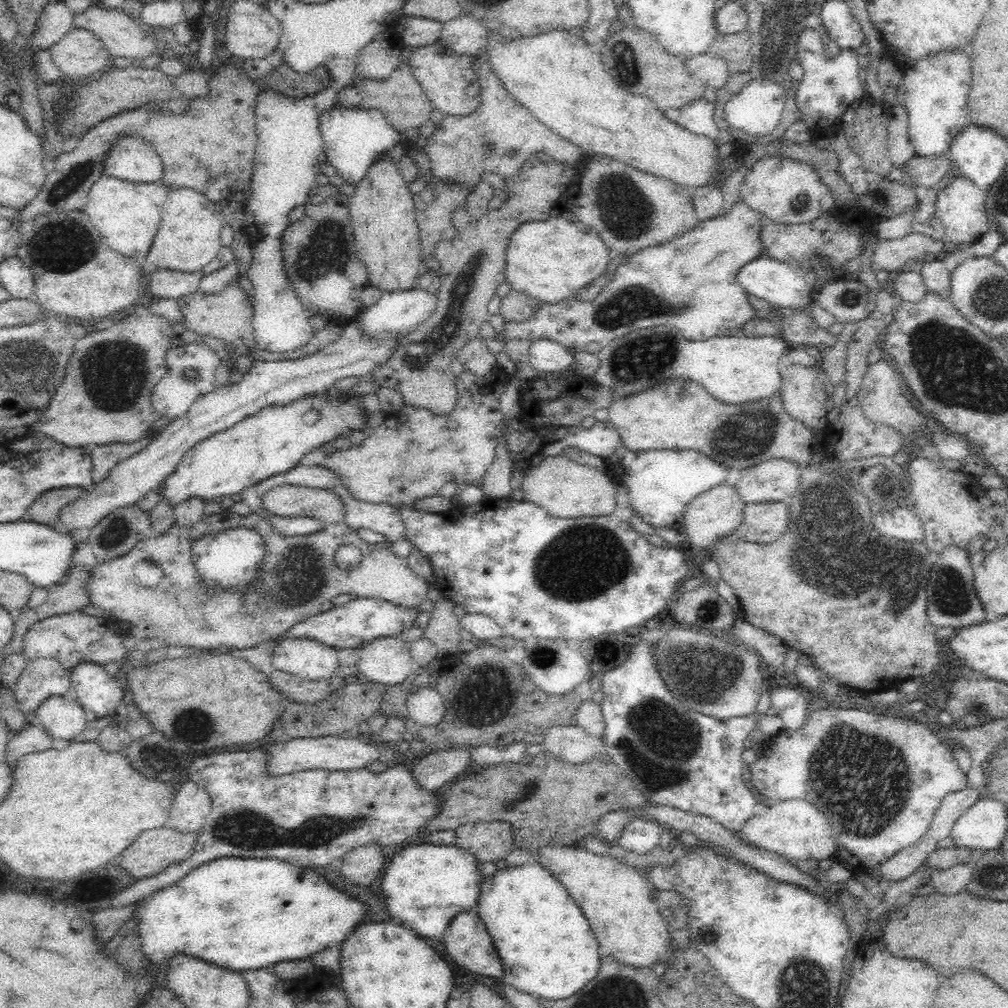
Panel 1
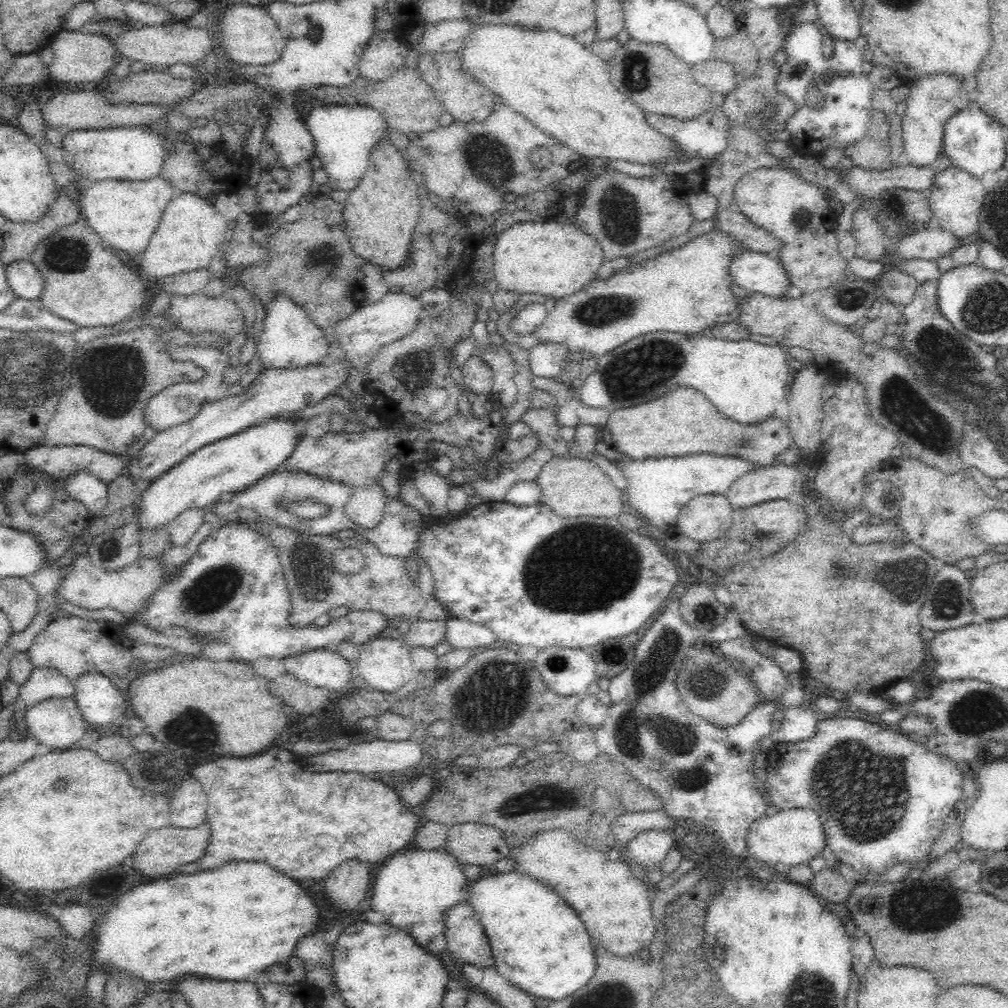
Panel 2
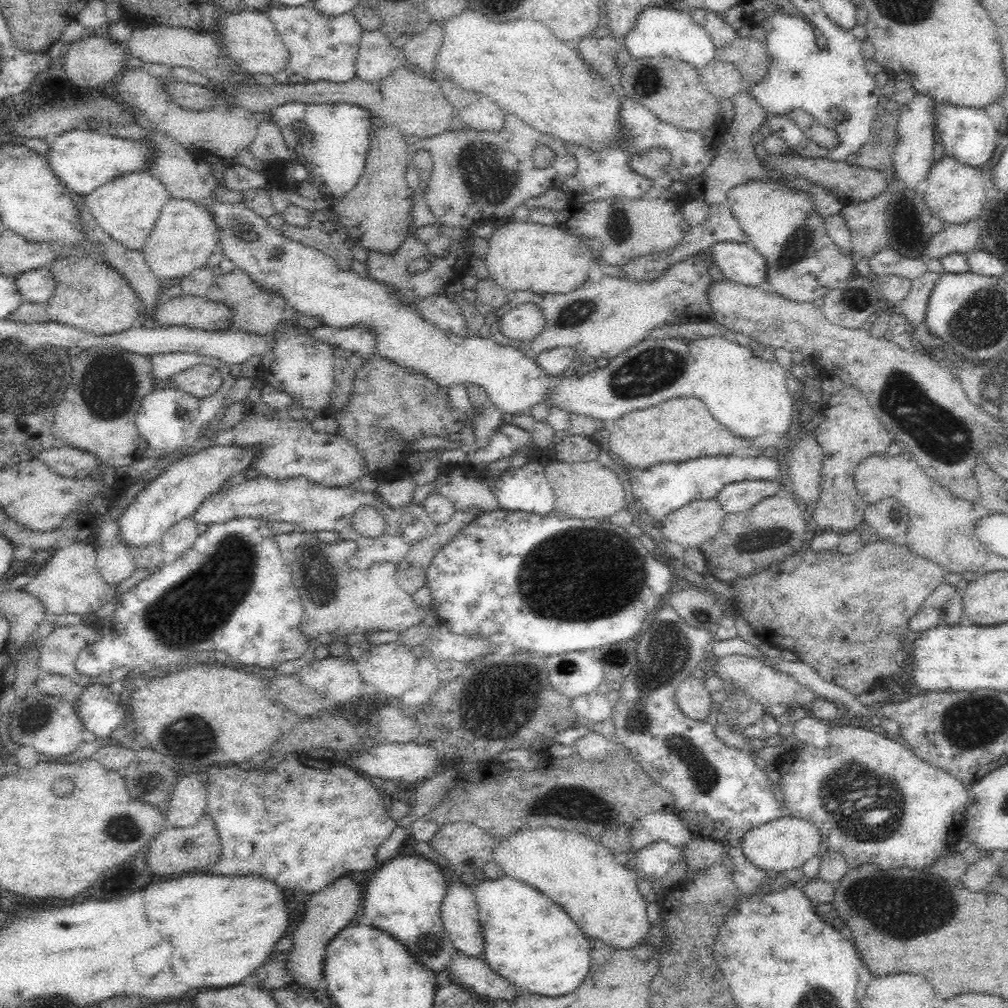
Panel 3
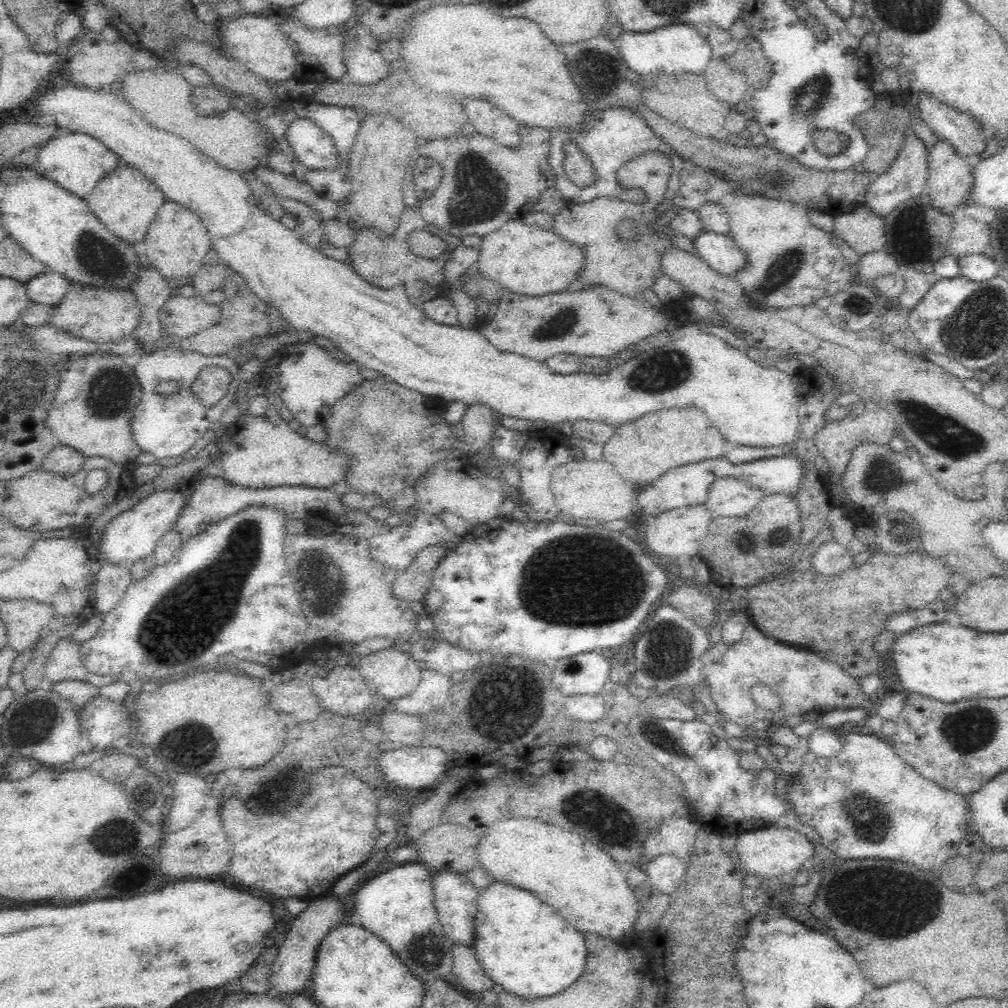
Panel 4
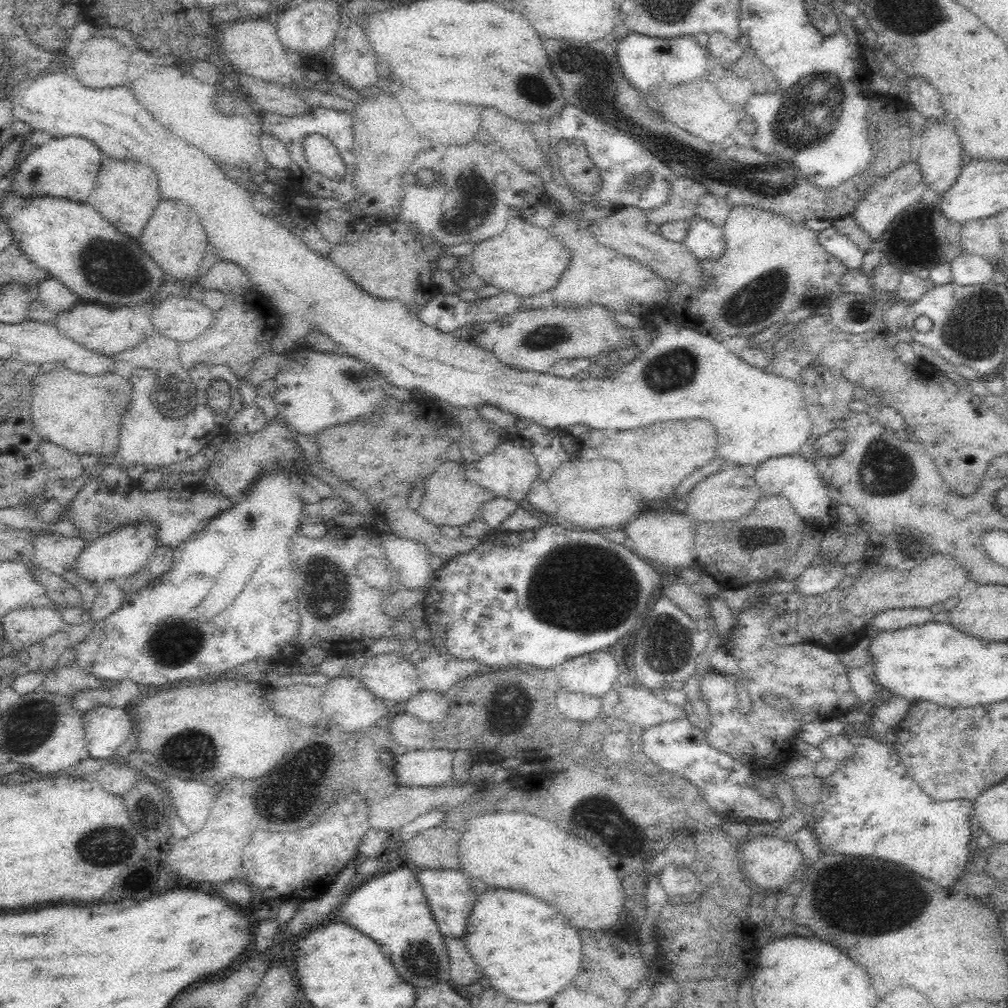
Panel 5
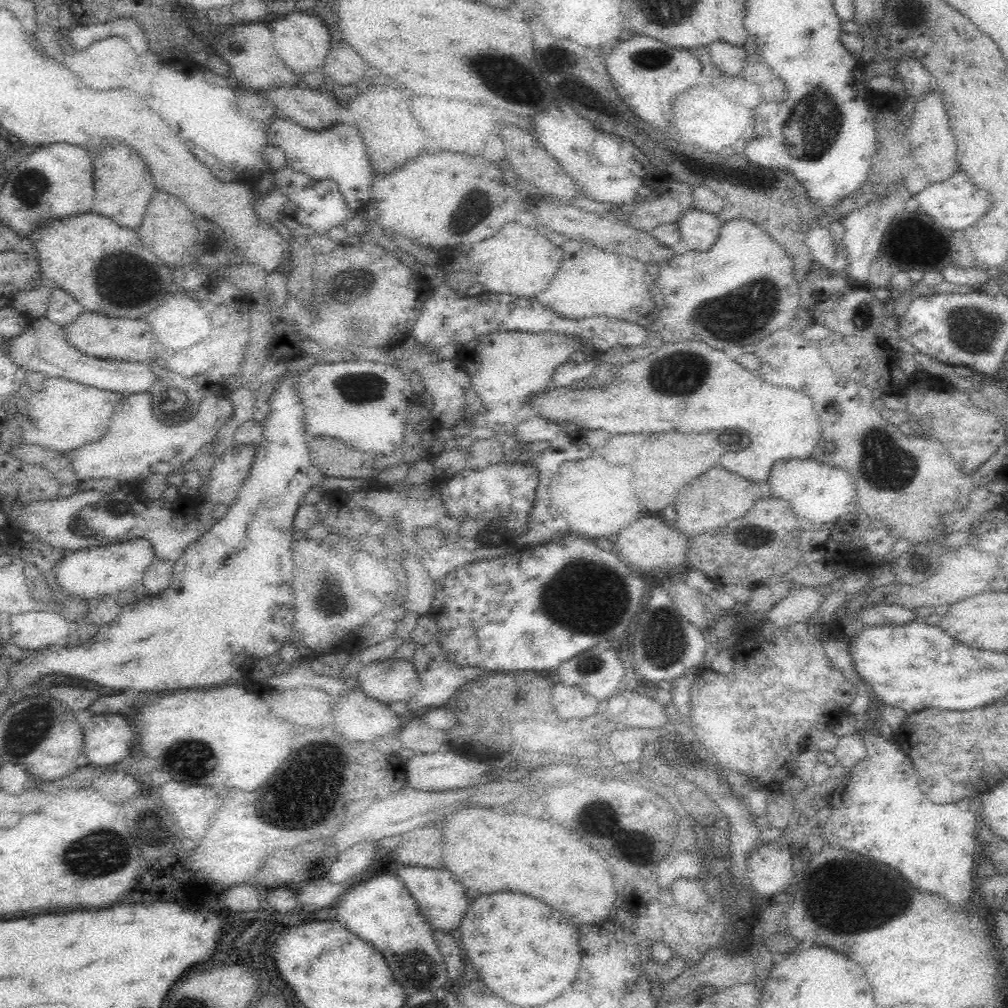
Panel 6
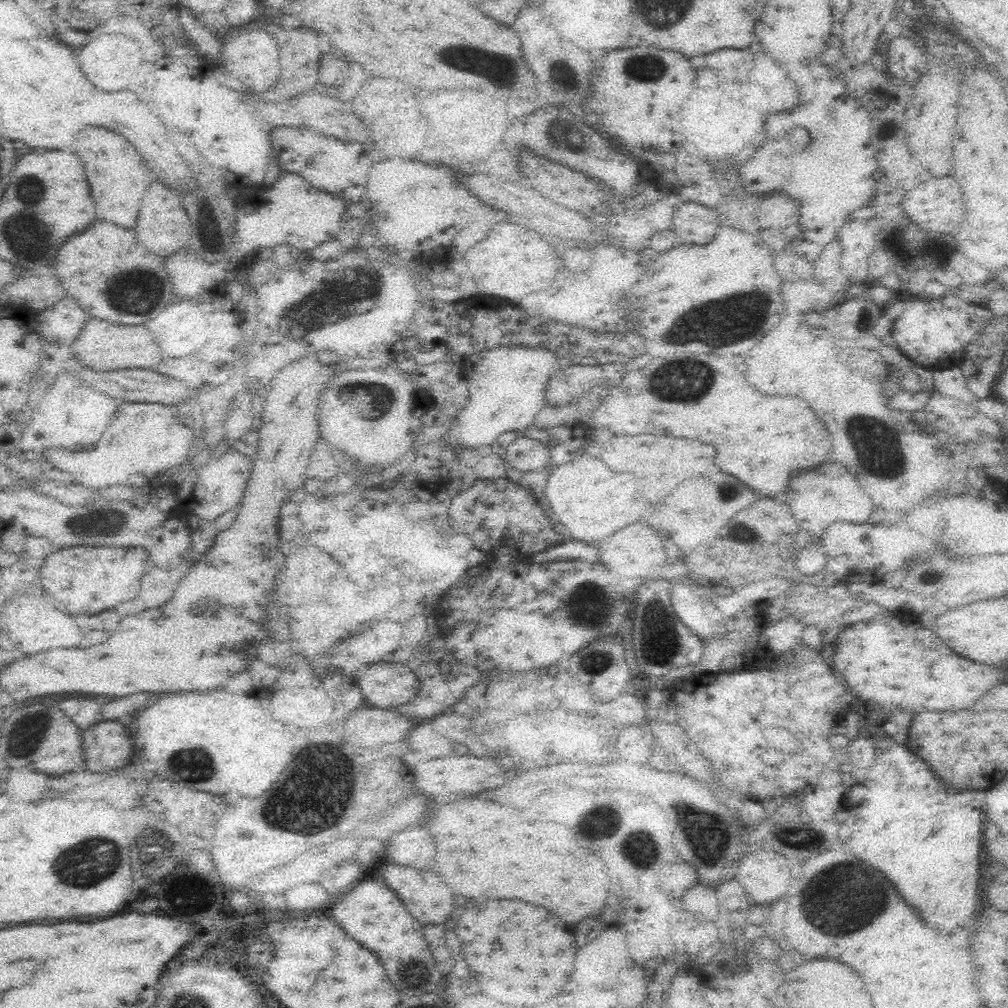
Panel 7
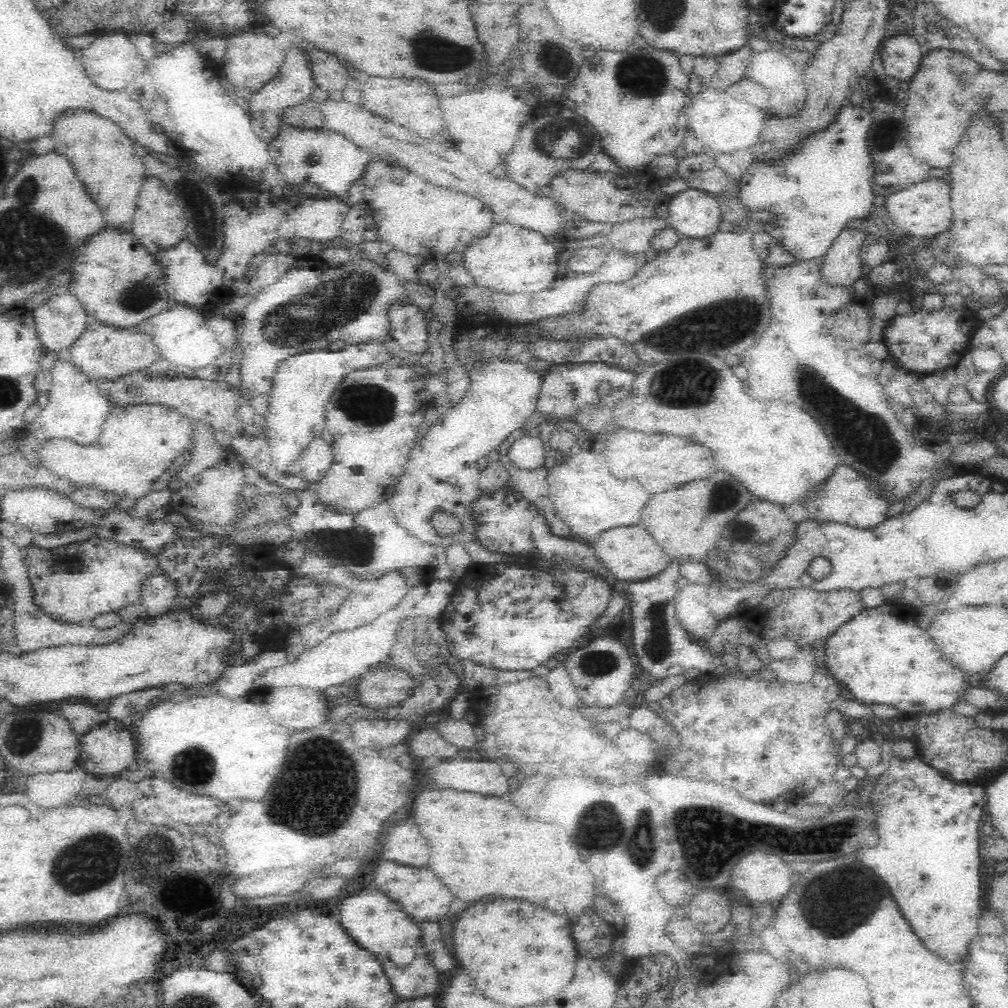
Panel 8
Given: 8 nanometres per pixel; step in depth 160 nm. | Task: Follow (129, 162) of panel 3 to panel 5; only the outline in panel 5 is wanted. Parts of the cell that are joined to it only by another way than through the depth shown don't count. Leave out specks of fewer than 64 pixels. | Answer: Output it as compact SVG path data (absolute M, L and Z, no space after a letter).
M54 138L48 144L30 147L24 161L16 167L11 192L20 197L52 197L88 203L94 190L102 152L84 138Z

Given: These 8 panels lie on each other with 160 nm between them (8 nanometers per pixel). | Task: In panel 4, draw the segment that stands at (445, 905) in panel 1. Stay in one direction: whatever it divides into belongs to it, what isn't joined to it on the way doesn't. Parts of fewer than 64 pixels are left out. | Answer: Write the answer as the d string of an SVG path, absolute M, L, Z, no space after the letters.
M420 862L388 866L388 870L384 868L382 874L374 876L372 880L359 883L351 904L355 924L380 936L392 948L392 952L398 954L402 964L406 964L408 970L412 970L412 974L424 982L449 979L453 971L450 946L454 942L446 936L438 922L432 873Z

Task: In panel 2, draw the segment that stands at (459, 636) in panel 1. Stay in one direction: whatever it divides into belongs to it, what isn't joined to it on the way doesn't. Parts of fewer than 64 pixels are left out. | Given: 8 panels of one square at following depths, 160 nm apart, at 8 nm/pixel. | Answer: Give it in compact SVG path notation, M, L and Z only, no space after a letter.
M416 618L410 621L410 627L402 639L410 647L433 648L444 639L446 620L425 620Z

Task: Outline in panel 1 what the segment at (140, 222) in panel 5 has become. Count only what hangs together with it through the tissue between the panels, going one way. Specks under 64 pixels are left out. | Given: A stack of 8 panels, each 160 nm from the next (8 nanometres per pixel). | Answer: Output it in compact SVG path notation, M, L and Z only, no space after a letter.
M103 174L90 187L88 202L83 211L107 246L112 246L124 256L136 258L150 250L152 240L159 230L162 216L160 204L164 202L164 194L168 194L166 188L161 181L154 183L125 181Z

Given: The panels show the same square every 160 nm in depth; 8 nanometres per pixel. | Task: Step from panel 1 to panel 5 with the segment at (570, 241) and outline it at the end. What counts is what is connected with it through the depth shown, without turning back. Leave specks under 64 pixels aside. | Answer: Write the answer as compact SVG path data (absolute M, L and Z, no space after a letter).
M519 218L508 221L508 228L500 236L475 244L468 260L473 274L484 283L498 286L500 291L510 290L509 293L522 298L533 297L554 288L568 267L568 262L570 249L560 240L554 240L548 230L534 228Z

